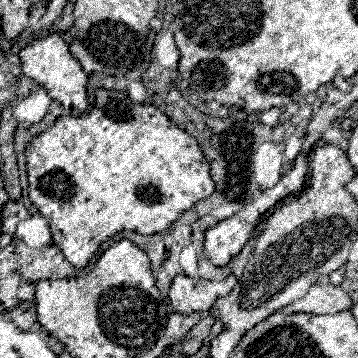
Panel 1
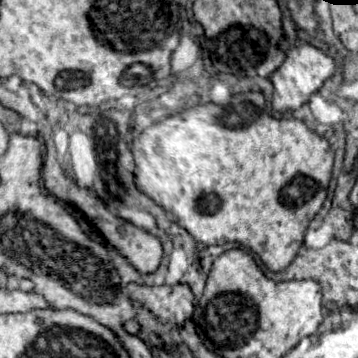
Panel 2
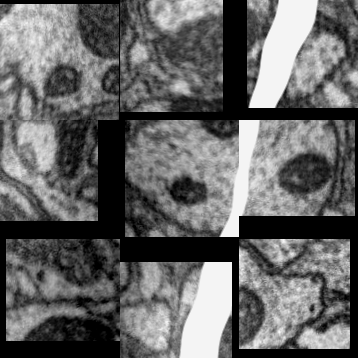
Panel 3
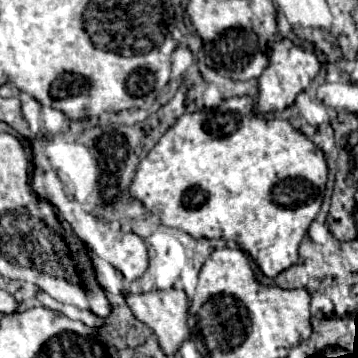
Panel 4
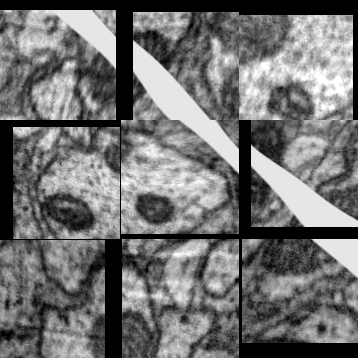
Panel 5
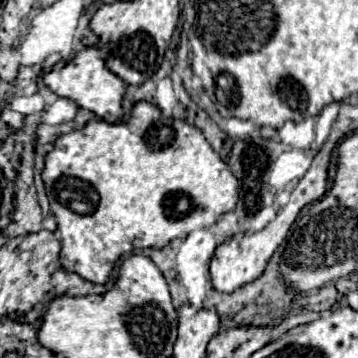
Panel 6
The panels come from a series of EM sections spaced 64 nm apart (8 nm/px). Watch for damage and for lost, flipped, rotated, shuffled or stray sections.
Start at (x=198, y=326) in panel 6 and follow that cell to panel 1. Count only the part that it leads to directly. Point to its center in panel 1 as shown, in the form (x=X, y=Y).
(x=186, y=295)

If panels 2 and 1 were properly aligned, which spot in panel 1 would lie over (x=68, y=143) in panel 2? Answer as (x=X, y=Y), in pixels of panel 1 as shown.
(x=286, y=152)

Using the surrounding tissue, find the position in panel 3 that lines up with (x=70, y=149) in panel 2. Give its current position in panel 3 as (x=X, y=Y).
(x=35, y=138)

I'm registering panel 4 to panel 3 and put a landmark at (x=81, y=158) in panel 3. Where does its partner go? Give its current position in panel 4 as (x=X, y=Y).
(x=124, y=185)

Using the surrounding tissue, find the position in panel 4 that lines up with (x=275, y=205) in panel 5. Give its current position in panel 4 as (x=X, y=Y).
(x=85, y=212)

